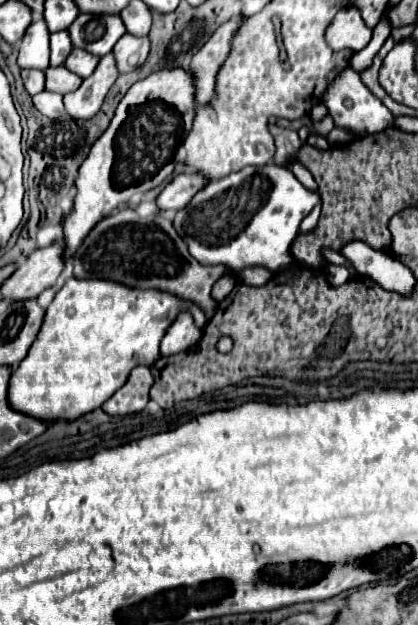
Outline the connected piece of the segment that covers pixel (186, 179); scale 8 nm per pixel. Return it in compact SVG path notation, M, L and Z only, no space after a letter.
M181 173L177 177L173 177L173 181L159 193L157 197L157 207L161 211L179 211L183 209L191 197L203 189L203 185L207 185L207 181L203 181L203 177L199 177L199 173Z

